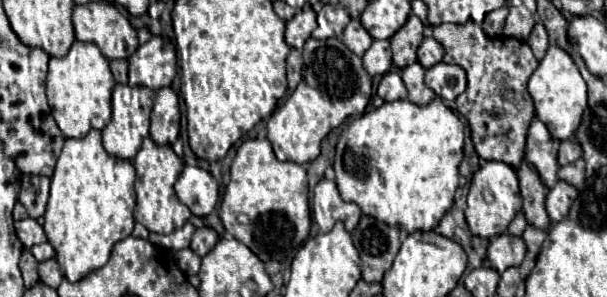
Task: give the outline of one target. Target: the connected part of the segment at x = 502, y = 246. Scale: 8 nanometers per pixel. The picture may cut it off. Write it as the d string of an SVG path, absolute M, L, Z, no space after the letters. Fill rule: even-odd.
M503 233L491 239L487 247L487 259L491 267L499 273L503 273L507 267L519 267L525 259L525 243L521 237Z

